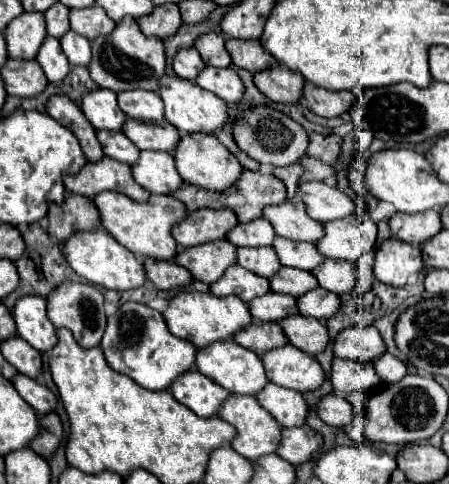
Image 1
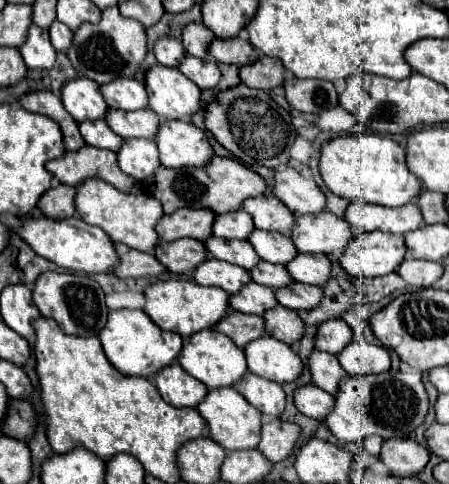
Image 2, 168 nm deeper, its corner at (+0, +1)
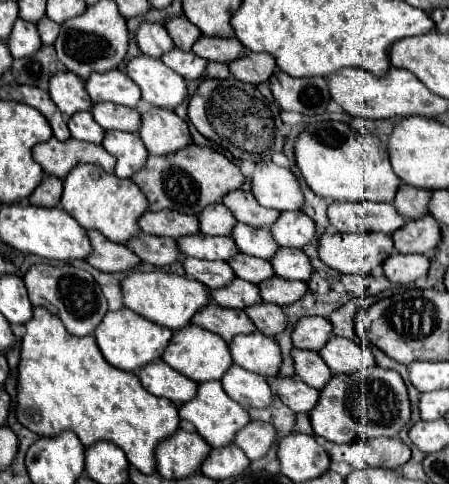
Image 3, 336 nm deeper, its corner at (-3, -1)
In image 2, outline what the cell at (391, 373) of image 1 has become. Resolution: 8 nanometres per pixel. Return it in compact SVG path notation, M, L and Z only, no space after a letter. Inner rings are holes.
M354 340L338 354L342 368L352 376L382 374L390 370L390 354L384 346L374 346L364 340Z

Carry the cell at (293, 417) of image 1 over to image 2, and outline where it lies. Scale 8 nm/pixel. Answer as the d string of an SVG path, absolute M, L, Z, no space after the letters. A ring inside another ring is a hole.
M248 372L244 382L238 382L234 388L244 394L244 398L266 416L278 418L286 408L286 394L282 386L272 380L258 378L252 372Z

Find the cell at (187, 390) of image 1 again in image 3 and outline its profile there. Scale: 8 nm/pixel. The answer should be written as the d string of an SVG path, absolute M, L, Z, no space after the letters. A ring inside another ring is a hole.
M155 360L147 364L147 368L139 368L137 376L143 384L143 388L155 396L167 398L175 404L183 404L191 400L197 392L197 384L171 366L167 366L163 360Z

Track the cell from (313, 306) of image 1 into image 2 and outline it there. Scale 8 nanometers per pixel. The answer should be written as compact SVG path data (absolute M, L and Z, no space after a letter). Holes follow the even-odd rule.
M294 284L290 288L284 290L276 290L276 298L282 306L290 308L290 310L302 310L308 312L312 308L316 308L322 302L322 288L320 286L310 286L310 284Z

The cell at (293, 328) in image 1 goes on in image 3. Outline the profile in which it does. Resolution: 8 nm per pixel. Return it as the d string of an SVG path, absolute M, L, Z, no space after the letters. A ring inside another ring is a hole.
M259 302L245 310L245 314L251 318L255 328L267 336L275 336L285 328L285 316L283 310L277 304Z

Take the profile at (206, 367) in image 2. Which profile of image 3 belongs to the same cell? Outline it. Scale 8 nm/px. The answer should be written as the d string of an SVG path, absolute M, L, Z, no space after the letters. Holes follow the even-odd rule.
M189 324L183 330L173 332L173 338L169 340L169 346L165 348L161 360L165 364L169 364L173 370L181 372L183 376L195 380L195 382L207 382L207 380L221 380L223 372L233 364L231 354L229 354L229 346L223 338L215 336L213 332L207 332L199 326Z

